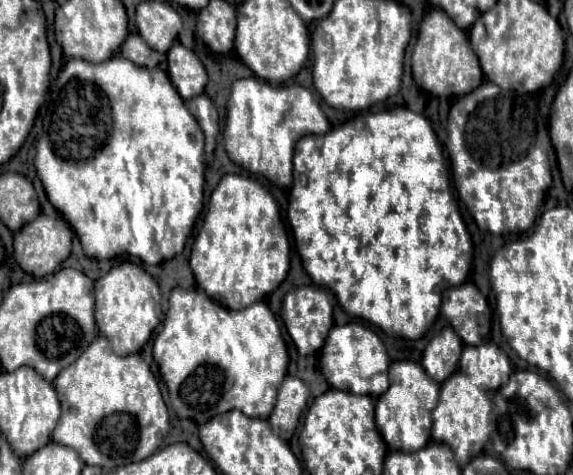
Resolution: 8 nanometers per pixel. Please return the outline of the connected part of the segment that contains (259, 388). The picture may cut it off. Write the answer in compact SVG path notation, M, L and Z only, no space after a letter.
M175 287L169 295L169 309L163 329L153 341L153 359L159 363L161 377L169 387L173 409L179 413L179 417L193 419L197 425L203 425L211 417L231 409L239 409L249 417L267 419L273 411L277 387L281 385L289 363L285 341L267 303L259 301L245 309L231 311L209 299L201 289L181 287Z

